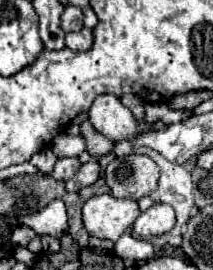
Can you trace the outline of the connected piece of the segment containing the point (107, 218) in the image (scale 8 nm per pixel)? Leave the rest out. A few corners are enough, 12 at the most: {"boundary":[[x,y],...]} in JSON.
{"boundary":[[93,196],[83,224],[115,242],[139,216],[135,200]]}

